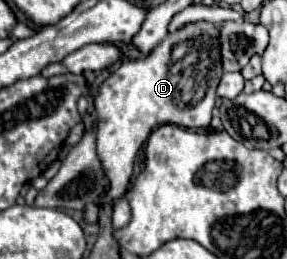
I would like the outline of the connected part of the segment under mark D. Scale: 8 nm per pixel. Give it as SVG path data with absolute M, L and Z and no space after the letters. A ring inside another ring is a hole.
M192 22L168 34L148 56L126 60L100 86L94 100L98 112L98 156L106 174L110 174L108 200L116 200L112 224L124 228L130 222L130 206L124 198L130 182L136 154L148 140L150 132L162 124L176 124L184 128L206 128L216 104L216 86L224 74L218 26L212 22ZM188 42L188 52L178 62L172 62L172 48Z

